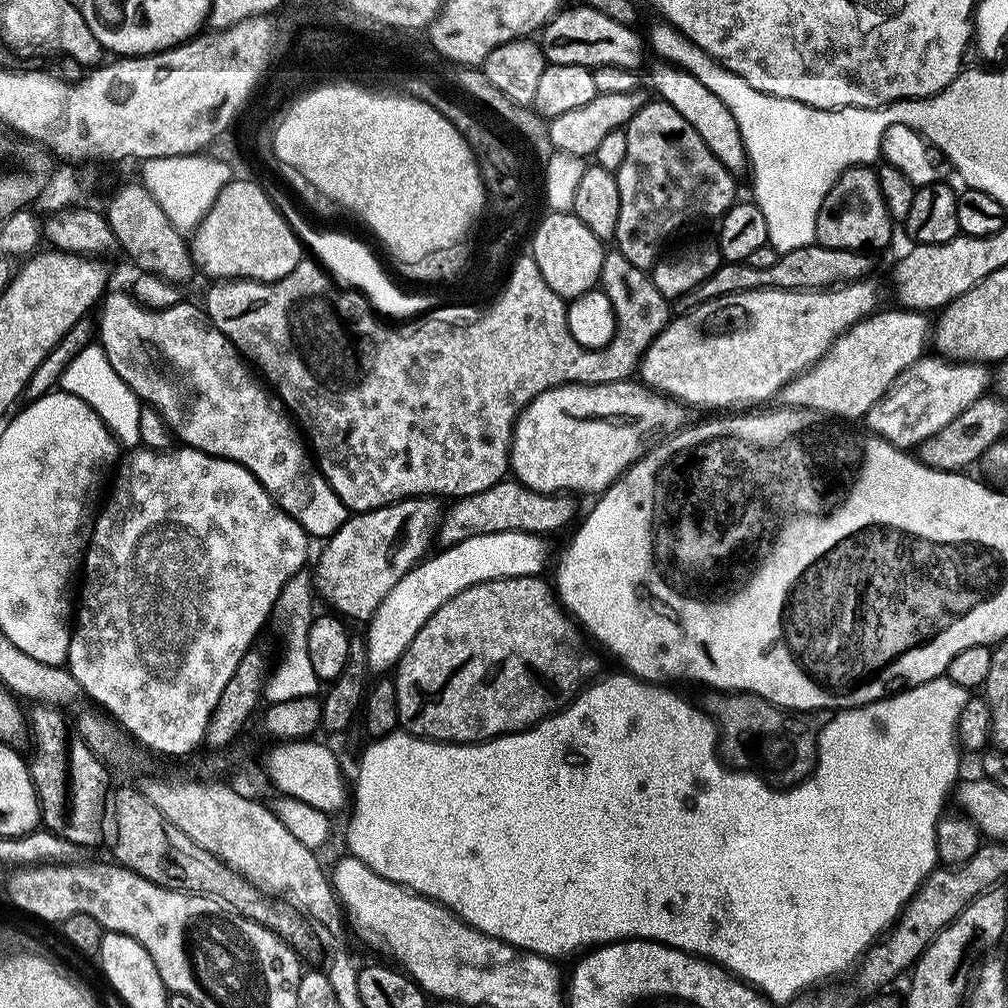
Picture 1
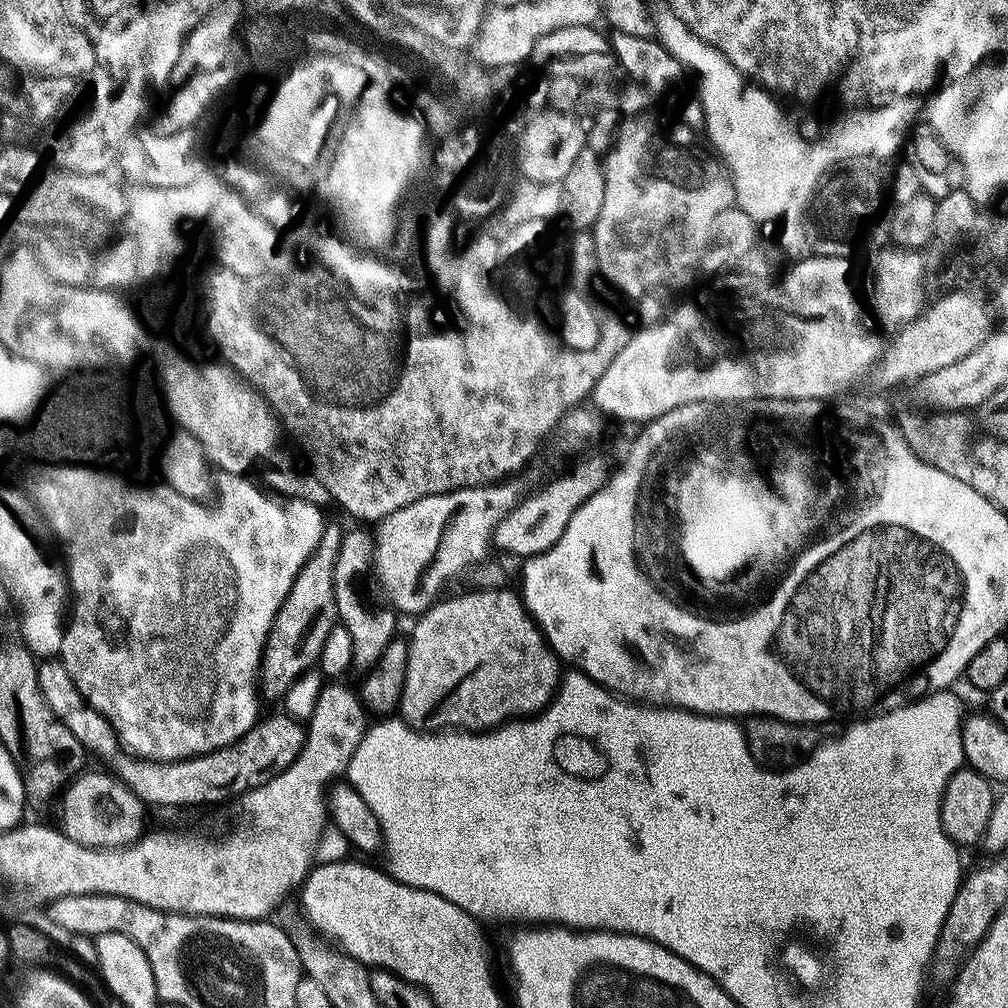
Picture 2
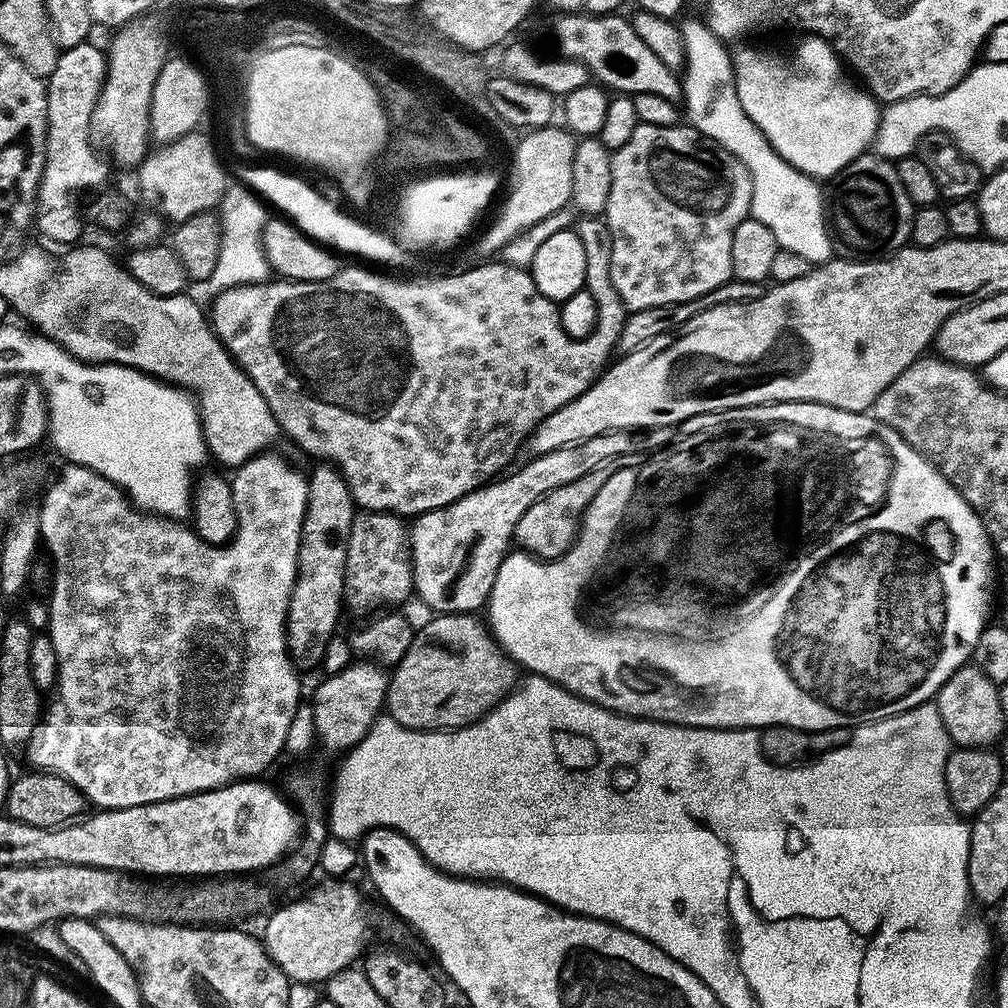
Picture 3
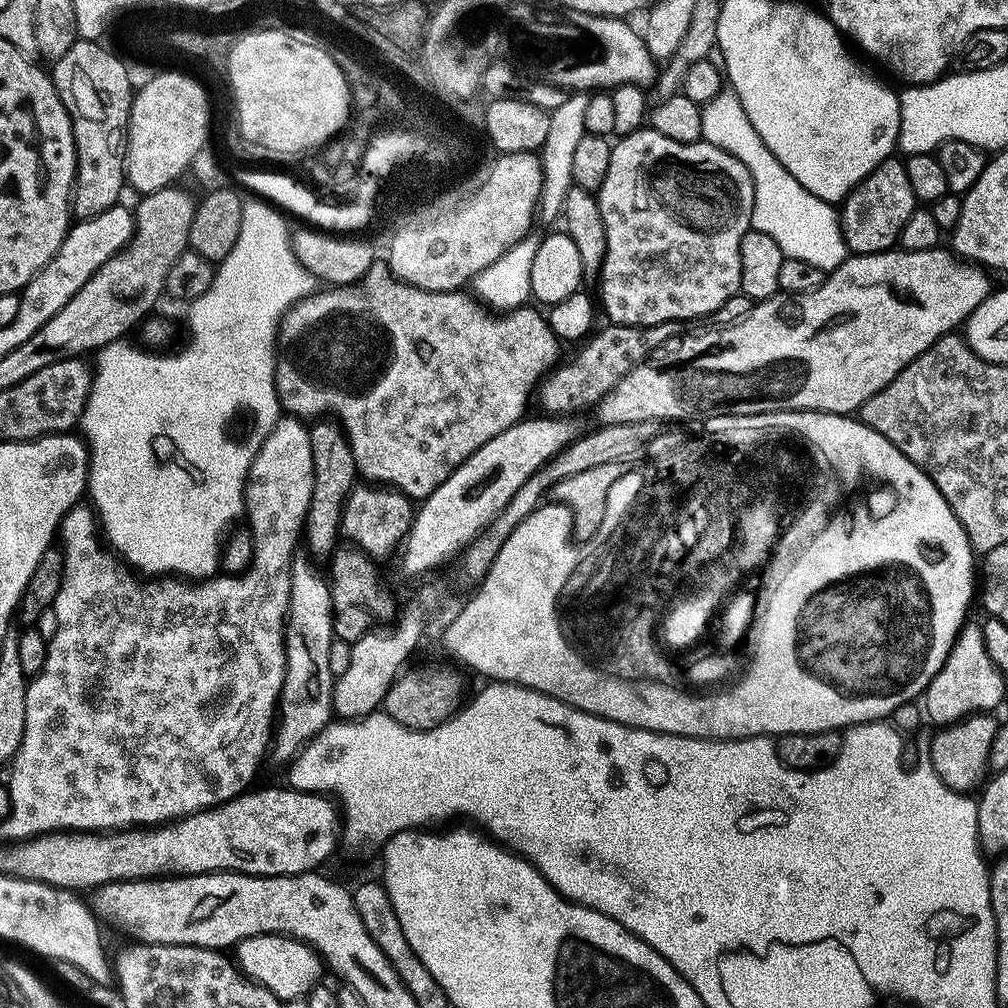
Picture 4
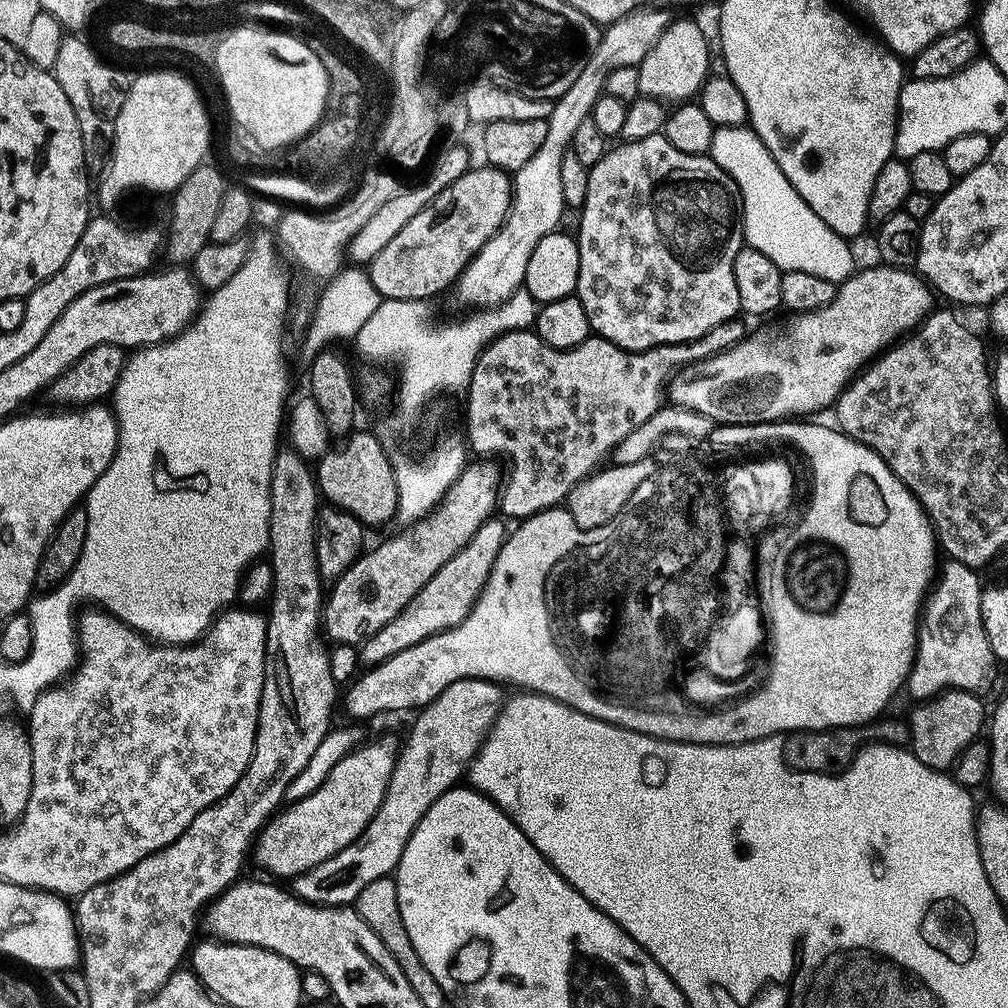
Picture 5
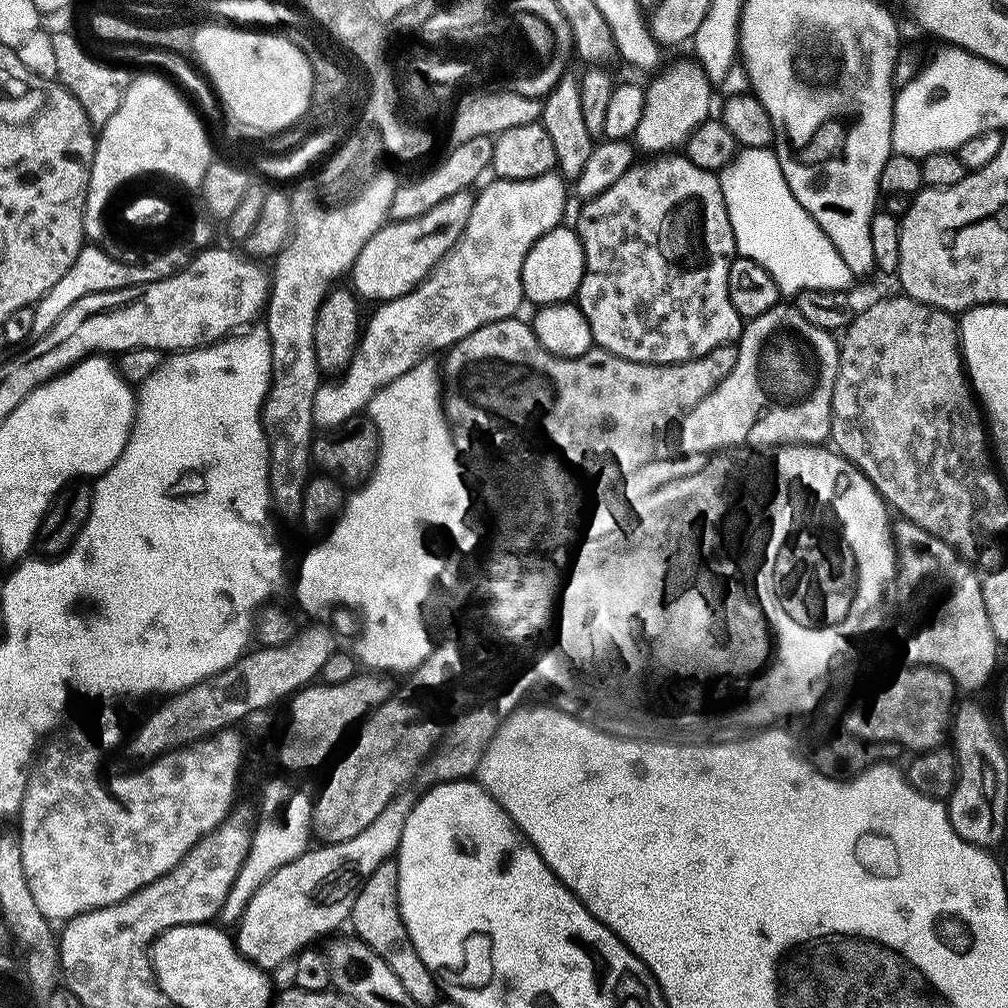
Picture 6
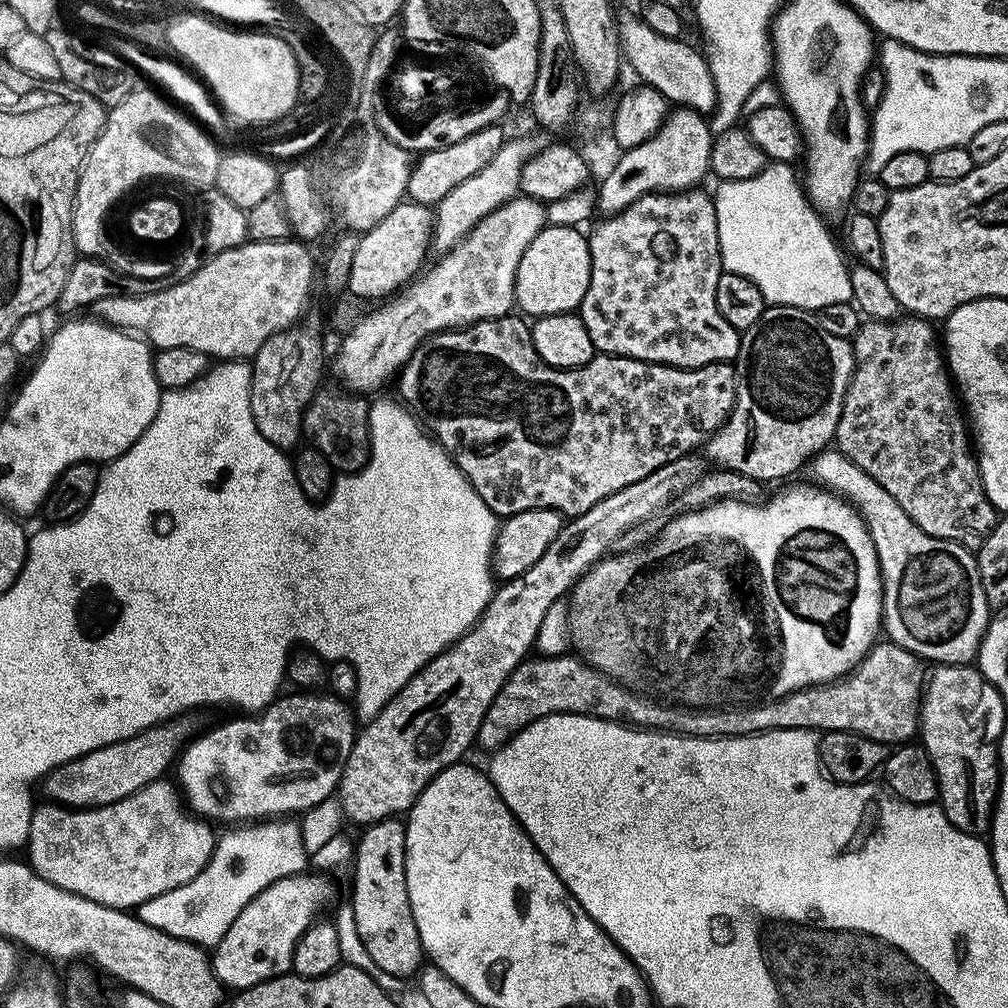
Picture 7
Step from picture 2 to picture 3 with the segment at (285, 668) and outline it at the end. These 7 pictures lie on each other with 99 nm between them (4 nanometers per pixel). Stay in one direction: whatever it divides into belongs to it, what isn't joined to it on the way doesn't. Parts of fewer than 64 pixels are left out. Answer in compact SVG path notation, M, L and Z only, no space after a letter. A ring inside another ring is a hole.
M329 464L316 468L309 477L307 517L287 618L289 656L303 671L318 668L323 663L327 646L335 637L340 616L344 614L345 568L350 532L356 517L355 500L341 473Z

